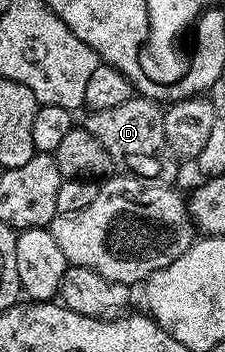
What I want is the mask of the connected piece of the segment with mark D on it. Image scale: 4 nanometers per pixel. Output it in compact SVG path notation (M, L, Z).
M133 96L125 100L125 104L117 104L117 108L90 111L86 115L85 129L101 140L101 148L109 152L120 171L134 174L136 178L171 184L176 181L180 163L167 147L163 112L164 107L156 99Z

